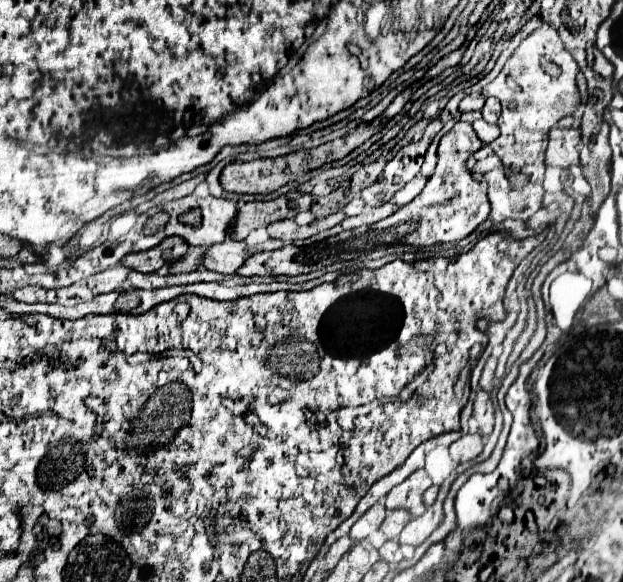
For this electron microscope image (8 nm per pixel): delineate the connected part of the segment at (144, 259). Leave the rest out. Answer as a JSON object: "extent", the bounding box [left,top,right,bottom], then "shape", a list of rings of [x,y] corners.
{"extent":[120,236,188,274],"shape":[[[170,236],[146,252],[136,252],[136,254],[124,256],[120,260],[120,264],[124,264],[130,270],[136,270],[136,272],[150,274],[150,272],[160,270],[162,266],[168,266],[168,264],[180,260],[186,254],[186,250],[188,250],[188,244],[182,238]]]}

